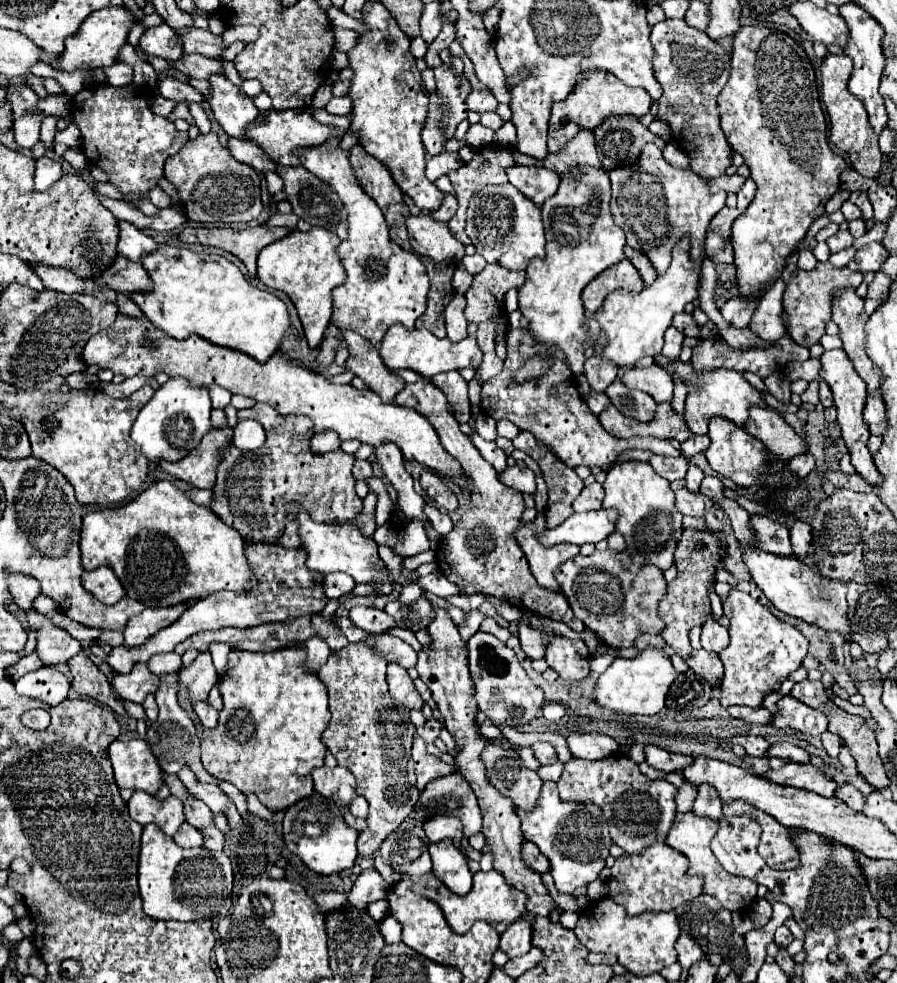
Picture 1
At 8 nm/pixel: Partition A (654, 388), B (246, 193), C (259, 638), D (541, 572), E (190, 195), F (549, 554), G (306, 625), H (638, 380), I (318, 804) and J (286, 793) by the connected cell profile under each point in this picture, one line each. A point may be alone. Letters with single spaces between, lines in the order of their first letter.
A H
B E
C G
D F
I
J

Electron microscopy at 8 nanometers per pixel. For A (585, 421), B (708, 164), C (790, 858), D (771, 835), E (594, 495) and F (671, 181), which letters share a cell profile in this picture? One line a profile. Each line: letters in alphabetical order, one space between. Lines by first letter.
A
B
C D
E
F

